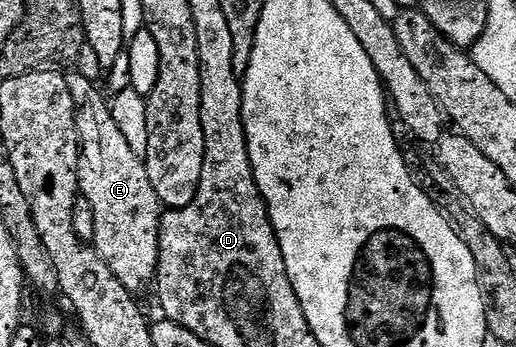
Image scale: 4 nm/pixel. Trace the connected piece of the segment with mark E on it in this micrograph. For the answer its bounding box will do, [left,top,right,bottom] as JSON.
[66,71,165,295]

